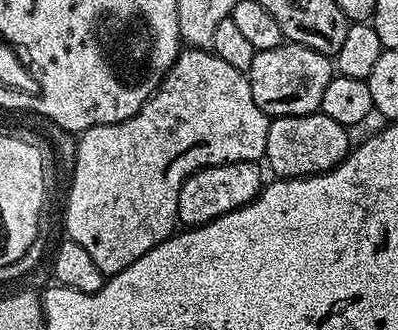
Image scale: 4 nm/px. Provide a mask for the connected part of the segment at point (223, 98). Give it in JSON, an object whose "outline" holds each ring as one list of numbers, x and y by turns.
{"outline":[[183,48,173,65,170,66,170,70,167,71,158,90,148,98,144,107,140,107,140,111,136,115,132,115,120,123,97,125,85,130,77,138,79,141,78,154,74,157,74,186,71,187,70,198,66,201,66,229,70,232,67,233,69,240,80,243,80,247,84,247,84,251,88,251,88,255,92,255,96,267,100,267,100,271,104,275,113,275,132,267,132,263,136,263,136,259,140,259,140,255,148,255,148,251,152,251,152,247,156,247,174,236,176,226,179,224,178,196,183,183,197,169,207,169,213,165,227,165,233,161,261,162,266,155,270,123,271,118,267,117,264,111,260,111,260,107,256,107,256,99,252,99,250,78,243,70,224,63,224,59,217,57,210,49]]}

